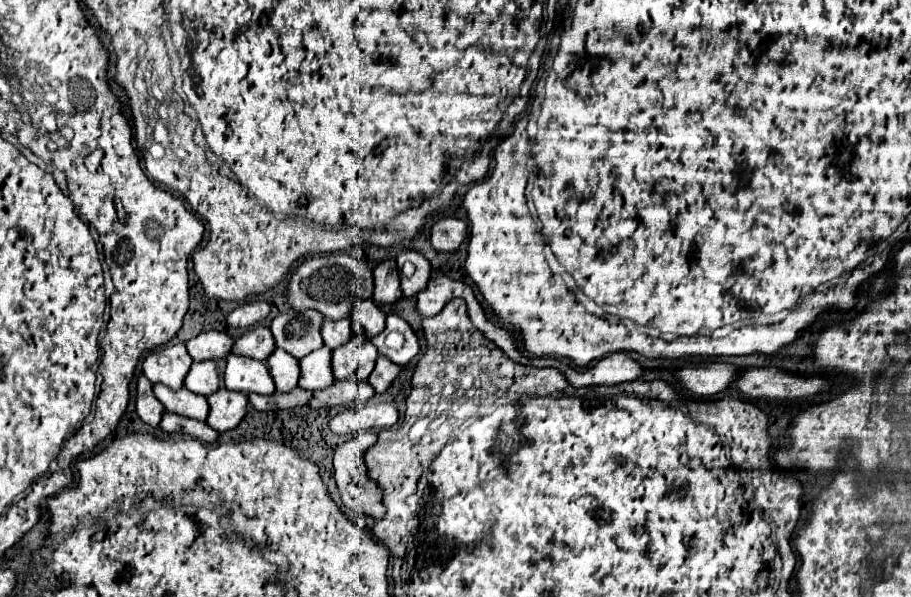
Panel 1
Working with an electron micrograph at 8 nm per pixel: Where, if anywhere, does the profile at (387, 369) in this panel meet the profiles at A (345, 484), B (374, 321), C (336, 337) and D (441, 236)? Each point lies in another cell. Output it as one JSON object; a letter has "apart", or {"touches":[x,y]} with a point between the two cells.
{"A":"apart","B":"apart","C":"apart","D":"apart"}

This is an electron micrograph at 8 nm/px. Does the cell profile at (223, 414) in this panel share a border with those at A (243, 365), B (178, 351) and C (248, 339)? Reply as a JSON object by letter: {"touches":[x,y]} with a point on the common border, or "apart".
{"A":{"touches":[233,390]},"B":"apart","C":"apart"}

